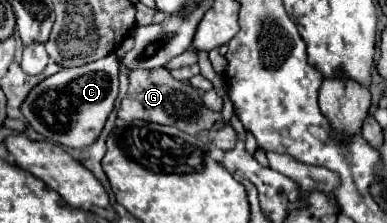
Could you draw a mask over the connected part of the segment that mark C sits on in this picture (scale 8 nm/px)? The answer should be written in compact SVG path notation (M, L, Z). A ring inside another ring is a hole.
M109 54L105 60L95 60L93 64L85 64L81 68L59 70L31 88L25 102L21 104L21 112L29 126L43 138L67 148L85 148L97 140L109 112L113 110L119 90L117 74L117 54Z

